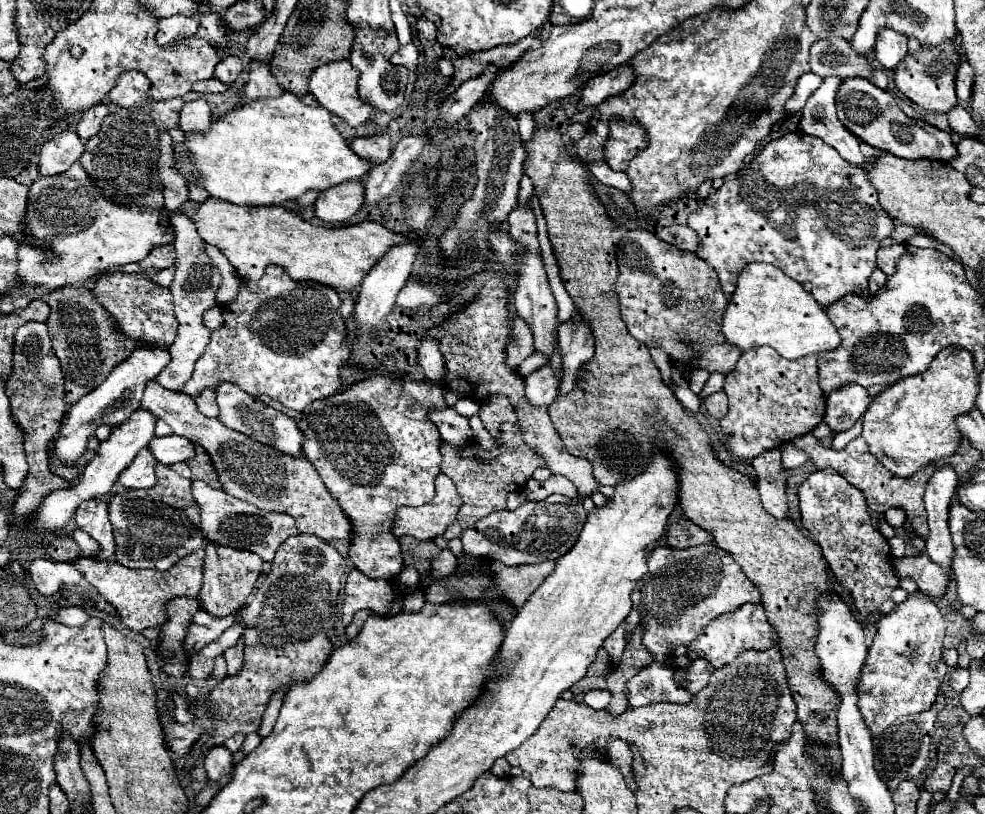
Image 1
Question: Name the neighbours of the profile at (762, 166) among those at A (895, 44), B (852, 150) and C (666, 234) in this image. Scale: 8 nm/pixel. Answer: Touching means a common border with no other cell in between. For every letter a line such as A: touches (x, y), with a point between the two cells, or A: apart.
A: apart
B: touches (834, 148)
C: touches (696, 235)

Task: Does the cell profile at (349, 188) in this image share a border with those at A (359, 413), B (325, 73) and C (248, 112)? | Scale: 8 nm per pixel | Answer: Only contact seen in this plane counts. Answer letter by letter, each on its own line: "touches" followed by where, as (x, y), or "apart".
A: apart
B: apart
C: touches (340, 184)

